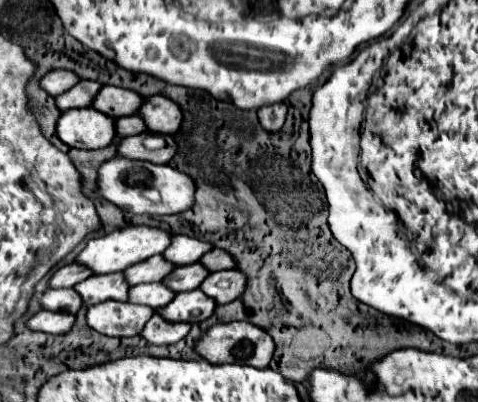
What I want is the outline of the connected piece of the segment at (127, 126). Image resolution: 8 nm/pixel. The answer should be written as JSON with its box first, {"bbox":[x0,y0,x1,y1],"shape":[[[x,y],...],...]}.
{"bbox":[116,115,148,137],"shape":[[[132,115],[132,117],[120,117],[116,119],[116,131],[118,137],[132,137],[132,135],[140,135],[146,133],[148,129],[144,127],[144,119],[140,119],[140,115]]]}

